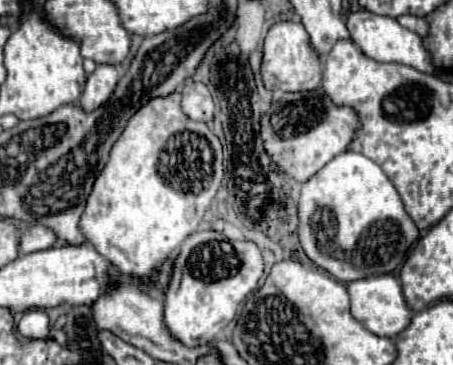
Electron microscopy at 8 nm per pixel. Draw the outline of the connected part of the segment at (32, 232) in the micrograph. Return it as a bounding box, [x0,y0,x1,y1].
[20,226,56,254]

